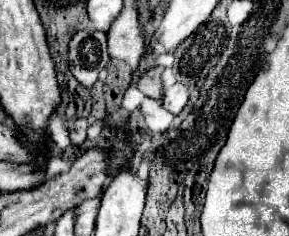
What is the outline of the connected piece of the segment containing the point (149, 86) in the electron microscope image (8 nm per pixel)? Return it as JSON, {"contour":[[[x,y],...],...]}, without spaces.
{"contour":[[[153,67],[153,69],[149,69],[149,71],[135,83],[135,87],[137,87],[143,95],[147,95],[147,97],[151,97],[151,99],[159,99],[159,97],[161,97],[161,71],[163,71],[163,67]]]}

